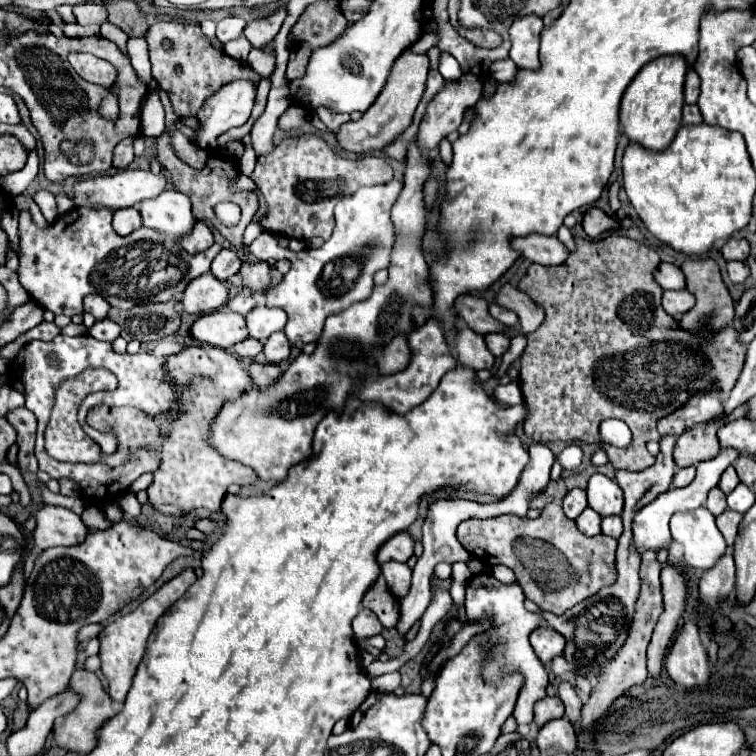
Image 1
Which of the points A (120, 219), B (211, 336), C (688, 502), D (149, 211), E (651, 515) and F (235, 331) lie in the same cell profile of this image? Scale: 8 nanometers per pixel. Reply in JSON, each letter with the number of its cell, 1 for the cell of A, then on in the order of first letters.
{"A":1,"B":2,"C":3,"D":4,"E":3,"F":2}

